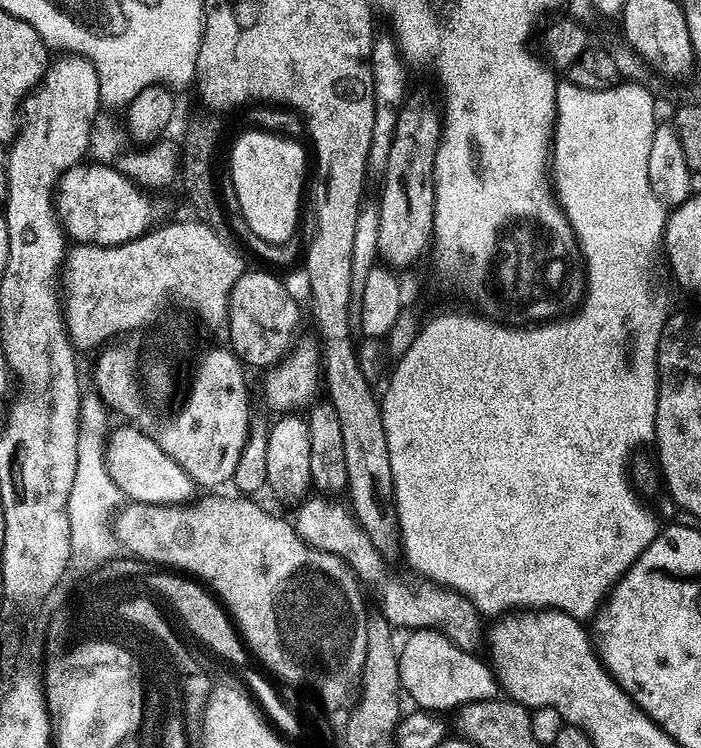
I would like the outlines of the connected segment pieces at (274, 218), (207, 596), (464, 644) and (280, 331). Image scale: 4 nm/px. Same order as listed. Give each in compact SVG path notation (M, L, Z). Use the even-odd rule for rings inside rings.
M244 132L232 144L232 192L236 195L235 207L244 216L247 225L254 234L266 242L282 244L287 242L291 236L297 235L296 223L300 220L300 195L304 192L304 148L296 140L287 140L284 136L275 136L272 132Z
M172 570L153 571L147 577L146 583L176 611L176 616L184 623L185 630L193 636L191 639L197 645L200 643L202 647L209 648L216 655L217 661L223 662L230 654L234 654L234 650L245 648L243 640L240 639L240 633L232 622L232 617L203 583Z
M392 580L388 588L381 590L383 619L396 630L434 628L443 636L449 636L462 650L479 653L486 636L486 628L485 625L480 625L482 614L473 606L472 600L454 591L453 588L441 588L439 584L431 582L416 583L420 584L411 588L410 585L403 584L400 580Z
M246 270L234 282L228 298L228 340L231 351L249 369L267 370L277 363L293 345L292 334L300 320L300 308L292 292L268 272Z

